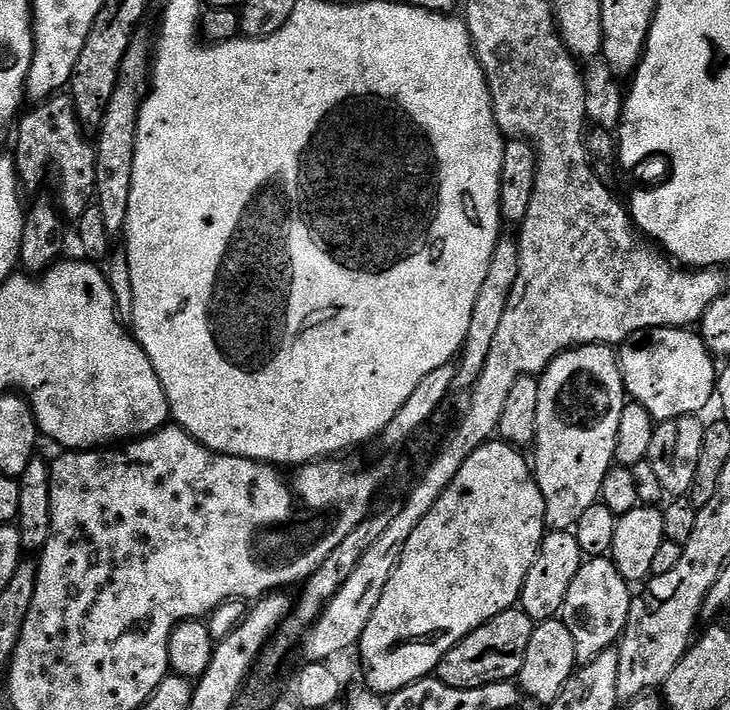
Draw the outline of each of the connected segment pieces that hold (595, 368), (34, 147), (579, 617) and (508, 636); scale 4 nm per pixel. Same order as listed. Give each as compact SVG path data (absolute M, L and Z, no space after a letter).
M580 346L575 350L562 352L552 360L539 377L540 393L538 394L538 426L536 427L534 445L534 451L536 451L534 475L544 499L544 527L554 532L566 532L575 529L578 518L582 518L582 514L586 514L586 510L590 510L590 506L594 506L601 499L600 491L602 490L603 479L606 478L607 472L614 467L612 459L616 456L616 439L620 436L620 423L624 420L624 400L626 401L624 379L620 373L619 359L596 360L596 351L597 349L592 346Z
M54 95L49 100L37 103L35 106L32 106L32 109L30 109L28 113L27 112L28 109L23 113L23 115L19 117L18 123L14 128L14 140L16 136L16 152L14 151L14 159L16 161L16 174L20 178L20 183L25 189L36 188L39 186L39 184L46 183L48 180L48 175L53 172L53 174L56 175L56 188L58 191L60 191L60 200L58 199L58 204L62 209L63 215L65 217L72 216L72 218L78 218L80 215L82 215L83 212L85 212L85 210L93 207L94 204L94 197L96 194L96 145L91 139L87 140L87 138L84 137L84 135L86 135L86 132L82 127L79 118L77 118L76 116L76 108L72 105L71 95Z
M588 558L580 565L574 582L570 582L570 591L566 593L566 602L562 619L576 643L576 663L583 666L598 658L602 650L613 647L624 634L624 627L630 614L634 599L629 581L622 578L611 558Z
M519 607L507 608L502 614L490 618L490 622L478 626L478 630L466 634L466 638L462 638L462 642L455 644L442 658L440 665L436 667L435 675L451 688L481 688L487 684L515 681L524 665L526 646L530 646L533 627L533 620Z

